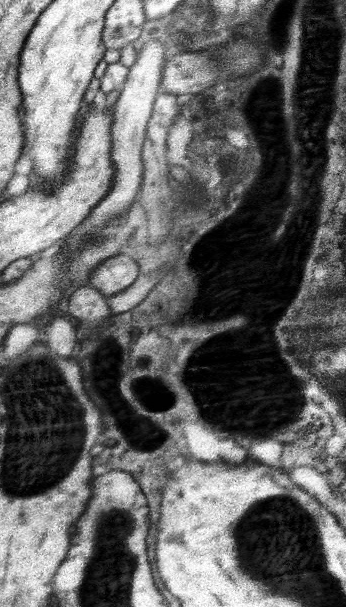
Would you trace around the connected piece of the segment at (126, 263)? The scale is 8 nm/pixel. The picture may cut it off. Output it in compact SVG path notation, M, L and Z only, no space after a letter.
M118 252L100 262L90 272L89 284L105 296L124 290L139 276L137 261Z

